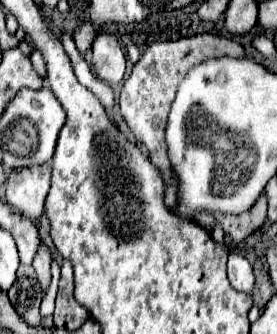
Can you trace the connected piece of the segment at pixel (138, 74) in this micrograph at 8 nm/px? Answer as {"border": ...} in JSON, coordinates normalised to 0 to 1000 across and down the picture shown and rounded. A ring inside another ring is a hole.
{"border":[[[708,102],[650,120],[606,120],[606,126],[556,126],[534,138],[534,150],[505,168],[505,180],[484,192],[469,234],[448,246],[433,275],[433,335],[477,389],[477,401],[534,443],[534,467],[549,491],[563,491],[585,509],[585,533],[599,557],[643,563],[635,515],[621,509],[621,491],[606,485],[599,461],[599,425],[592,425],[592,389],[614,317],[628,305],[628,281],[657,234],[679,222],[686,204],[722,192],[744,174],[794,174],[794,168],[881,168],[881,150],[859,126],[838,114],[780,108],[780,102]]]}

